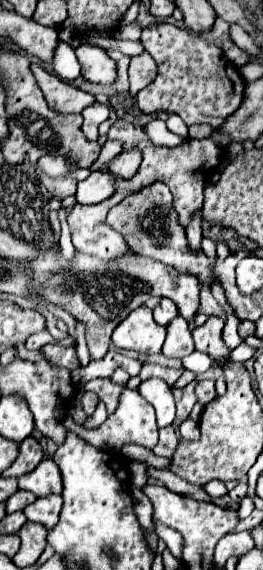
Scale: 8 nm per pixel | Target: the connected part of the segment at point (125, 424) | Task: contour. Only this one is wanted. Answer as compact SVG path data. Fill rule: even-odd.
M124 388L124 392L120 394L118 400L118 408L114 414L110 414L106 418L106 422L96 428L96 430L86 430L82 425L77 425L73 418L68 415L68 410L62 410L56 413L56 419L63 424L68 430L75 432L81 438L90 442L96 448L108 448L108 450L120 450L124 444L134 442L140 444L144 448L154 448L158 442L158 426L156 426L156 416L154 416L154 408L140 396L138 390L130 390Z

